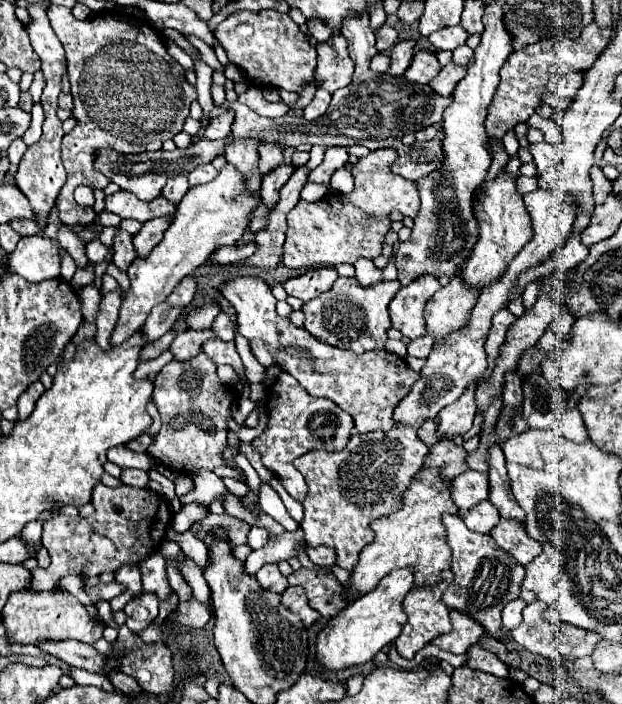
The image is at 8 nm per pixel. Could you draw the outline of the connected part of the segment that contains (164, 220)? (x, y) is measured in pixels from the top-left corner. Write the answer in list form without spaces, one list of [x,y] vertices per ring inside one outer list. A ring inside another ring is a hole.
[[[166,215],[166,217],[152,219],[152,221],[144,223],[142,231],[138,235],[134,235],[134,247],[140,257],[146,257],[148,253],[152,253],[152,249],[162,241],[162,237],[172,221],[174,221],[174,217]]]

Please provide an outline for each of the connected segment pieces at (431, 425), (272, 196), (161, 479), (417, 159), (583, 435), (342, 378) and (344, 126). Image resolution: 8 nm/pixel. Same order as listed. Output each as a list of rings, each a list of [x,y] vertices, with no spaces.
[[[432,417],[432,419],[426,419],[426,421],[422,423],[420,431],[418,431],[420,441],[422,441],[428,449],[442,441],[442,435],[438,435],[438,433],[436,433],[436,429],[438,429],[438,417]]]
[[[284,165],[284,167],[278,167],[276,171],[272,171],[272,175],[268,175],[268,177],[264,177],[264,183],[262,183],[262,201],[264,201],[264,205],[268,207],[268,211],[272,211],[276,205],[278,205],[278,201],[280,201],[280,189],[284,187],[284,183],[290,179],[290,175],[292,175],[292,167],[288,167],[288,165]]]
[[[148,471],[148,475],[150,475],[151,480],[155,480],[161,484],[160,494],[170,505],[170,509],[173,513],[177,513],[181,510],[182,504],[175,493],[175,485],[174,483],[158,473],[158,471]]]
[[[432,139],[426,143],[416,141],[412,145],[402,145],[398,149],[396,167],[392,167],[392,171],[402,175],[404,179],[418,181],[418,179],[438,171],[442,165],[444,165],[442,143],[440,143],[440,139]]]
[[[574,407],[574,409],[568,409],[560,419],[558,419],[558,429],[564,433],[566,439],[574,441],[574,443],[584,443],[588,441],[588,433],[586,433],[586,425],[584,425],[584,419],[580,415],[580,411]]]
[[[234,277],[222,287],[222,295],[236,309],[238,333],[248,339],[250,349],[262,367],[278,367],[290,373],[312,397],[324,397],[338,403],[340,409],[352,415],[358,433],[388,433],[396,425],[392,413],[420,377],[404,359],[388,351],[352,355],[350,351],[320,343],[316,337],[308,335],[304,327],[296,327],[290,319],[276,313],[276,297],[262,279]]]
[[[352,13],[344,19],[340,33],[350,43],[350,59],[356,65],[352,83],[334,93],[334,99],[328,111],[316,119],[308,121],[296,115],[284,115],[278,119],[260,117],[250,107],[234,101],[228,103],[230,109],[236,111],[236,119],[232,125],[232,135],[252,135],[256,141],[272,139],[272,143],[288,143],[288,147],[298,147],[302,143],[310,145],[326,145],[326,147],[350,147],[364,145],[372,149],[398,147],[406,133],[416,133],[430,125],[442,123],[444,109],[452,103],[452,97],[438,95],[430,85],[410,83],[404,75],[382,75],[370,69],[370,45],[374,45],[374,31],[368,23],[368,13]]]

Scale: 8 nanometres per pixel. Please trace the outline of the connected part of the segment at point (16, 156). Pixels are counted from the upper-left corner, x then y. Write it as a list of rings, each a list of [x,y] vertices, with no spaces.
[[[16,139],[16,141],[14,141],[10,147],[8,147],[6,155],[8,155],[10,163],[18,165],[18,163],[20,163],[20,159],[22,159],[22,155],[24,155],[24,151],[26,151],[26,143],[24,143],[22,139]]]

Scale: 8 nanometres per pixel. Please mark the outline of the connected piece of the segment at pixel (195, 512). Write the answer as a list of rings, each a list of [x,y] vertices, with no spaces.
[[[190,503],[190,505],[186,505],[186,529],[190,529],[190,525],[192,525],[194,521],[200,521],[200,519],[206,517],[206,515],[208,515],[208,509],[202,507],[200,503]]]

